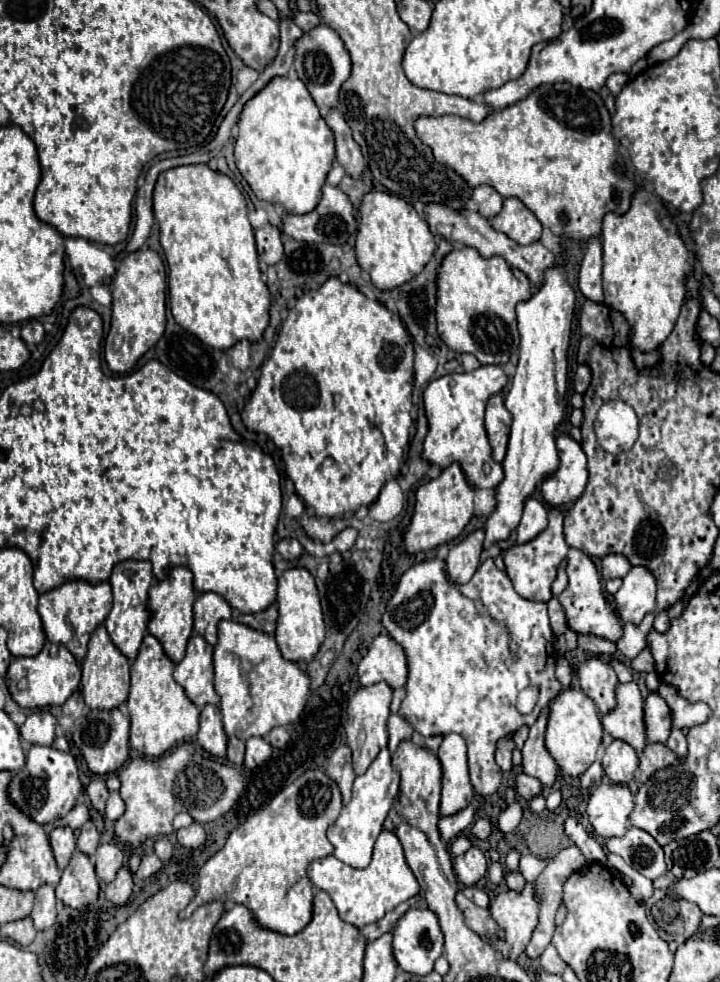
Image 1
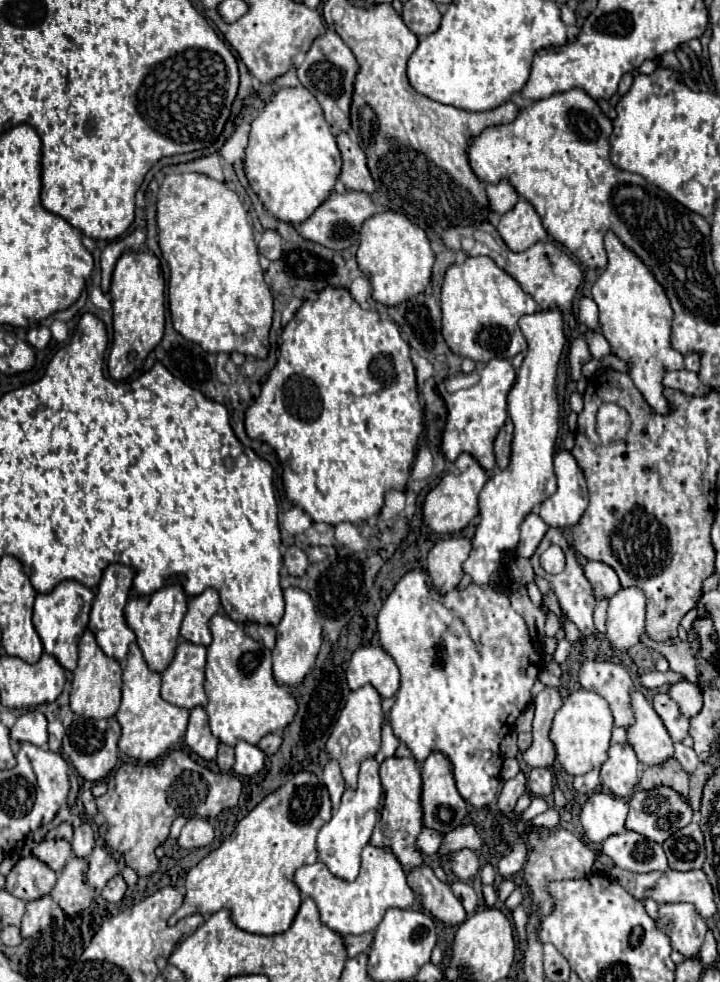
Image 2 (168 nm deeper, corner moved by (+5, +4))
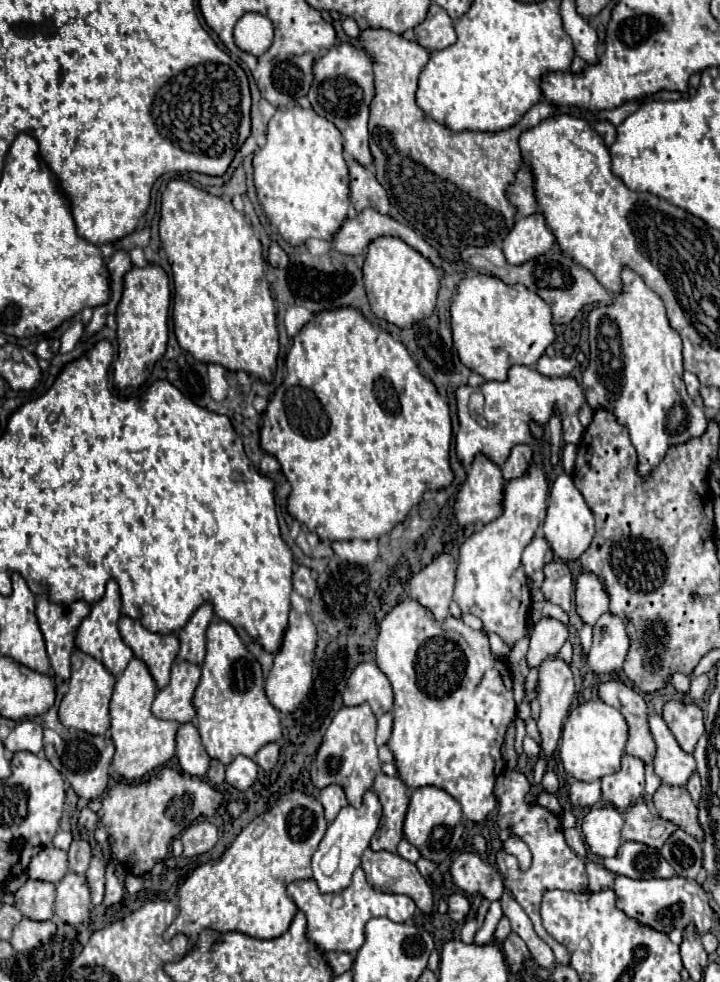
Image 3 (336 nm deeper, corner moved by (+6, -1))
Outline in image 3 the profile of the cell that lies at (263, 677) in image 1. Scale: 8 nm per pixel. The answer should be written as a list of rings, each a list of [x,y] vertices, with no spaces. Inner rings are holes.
[[[212,621],[206,629],[206,659],[194,693],[194,707],[208,755],[224,765],[236,755],[254,757],[266,743],[282,739],[280,711],[266,697],[262,667],[226,621]]]

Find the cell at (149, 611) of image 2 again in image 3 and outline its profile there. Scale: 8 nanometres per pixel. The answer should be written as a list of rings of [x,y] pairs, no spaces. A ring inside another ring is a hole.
[[[122,617],[118,623],[120,635],[126,641],[126,645],[134,651],[138,659],[146,663],[150,669],[158,689],[168,685],[170,681],[170,667],[178,655],[180,649],[180,639],[176,633],[154,633],[148,631],[142,623],[130,617]]]

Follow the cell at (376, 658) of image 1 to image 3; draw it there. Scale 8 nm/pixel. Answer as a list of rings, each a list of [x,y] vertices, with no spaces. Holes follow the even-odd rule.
[[[374,661],[358,663],[344,689],[344,705],[360,705],[364,701],[370,703],[376,717],[394,707],[392,685]]]

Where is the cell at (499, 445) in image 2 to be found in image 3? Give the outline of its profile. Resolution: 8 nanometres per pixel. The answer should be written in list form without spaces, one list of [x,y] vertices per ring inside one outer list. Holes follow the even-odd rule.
[[[514,445],[510,451],[510,457],[502,465],[502,475],[504,479],[516,479],[522,477],[530,465],[532,459],[532,447],[530,445]]]

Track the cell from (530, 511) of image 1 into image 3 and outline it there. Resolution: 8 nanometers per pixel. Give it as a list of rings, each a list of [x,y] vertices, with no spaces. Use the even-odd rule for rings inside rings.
[[[534,537],[534,539],[526,545],[526,549],[524,549],[524,553],[522,553],[522,565],[524,565],[526,575],[532,575],[534,571],[542,569],[546,551],[548,551],[548,543],[546,543],[544,537]]]

